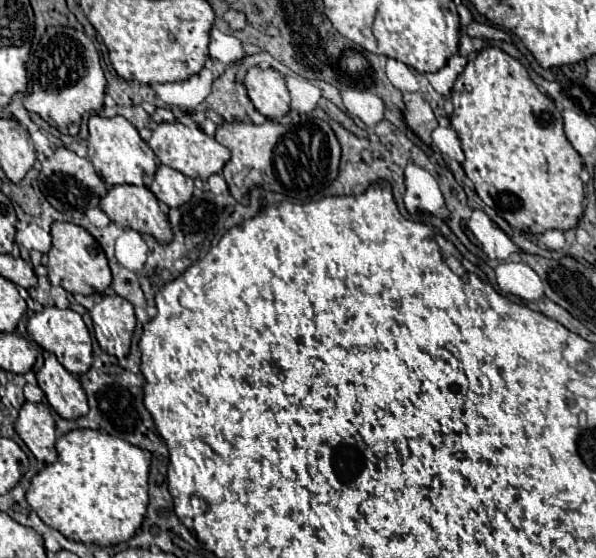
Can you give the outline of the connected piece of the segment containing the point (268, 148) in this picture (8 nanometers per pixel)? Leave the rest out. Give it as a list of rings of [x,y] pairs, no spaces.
[[[303,115],[295,125],[283,125],[269,119],[263,125],[241,121],[223,123],[217,129],[215,139],[231,151],[231,159],[223,167],[223,177],[229,185],[231,195],[243,205],[249,203],[249,191],[253,187],[277,191],[295,199],[313,197],[329,187],[339,171],[341,147],[337,143],[337,137],[331,127],[317,117]]]

